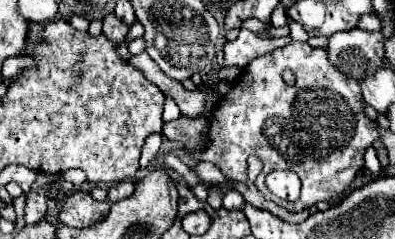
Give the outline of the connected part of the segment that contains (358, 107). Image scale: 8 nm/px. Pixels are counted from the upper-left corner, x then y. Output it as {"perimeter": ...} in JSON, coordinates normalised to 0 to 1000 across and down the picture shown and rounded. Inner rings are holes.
{"perimeter":[[[737,176],[646,243],[615,285],[590,368],[544,452],[529,603],[494,661],[539,678],[580,753],[620,762],[625,661],[651,653],[666,678],[666,711],[646,745],[651,795],[676,837],[737,887],[762,887],[808,837],[858,820],[919,703],[919,644],[954,577],[959,519],[924,477],[909,343],[838,285],[818,201],[787,201],[777,176]],[[719,293],[747,310],[742,360],[722,351]],[[686,711],[742,711],[757,736],[757,837],[722,845],[676,795],[671,736]]]}

